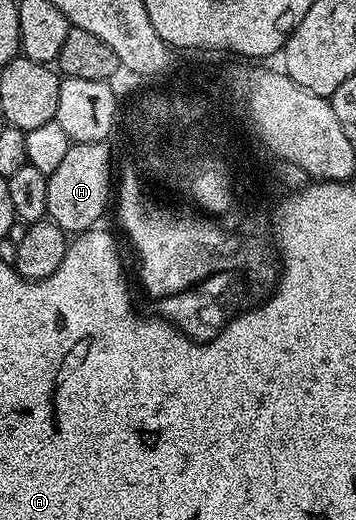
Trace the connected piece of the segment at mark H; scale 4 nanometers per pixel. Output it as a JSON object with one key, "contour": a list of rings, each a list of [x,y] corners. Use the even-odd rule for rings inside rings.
{"contour":[[[72,143],[69,154],[57,165],[57,170],[47,177],[48,206],[46,215],[61,231],[82,234],[98,225],[103,211],[108,211],[107,199],[113,196],[113,158],[106,143]]]}

